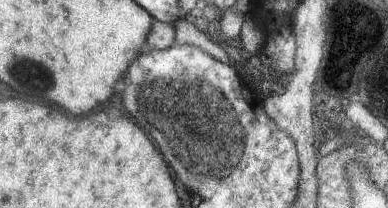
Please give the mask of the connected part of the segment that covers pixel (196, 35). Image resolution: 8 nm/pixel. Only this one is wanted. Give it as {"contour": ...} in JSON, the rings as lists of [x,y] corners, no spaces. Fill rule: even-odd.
{"contour":[[[187,19],[176,21],[173,26],[176,28],[176,42],[179,45],[191,45],[203,50],[208,55],[217,58],[218,61],[226,62],[232,59],[230,54],[224,50],[221,45],[214,39],[213,35],[203,30],[203,24],[195,26]]]}

